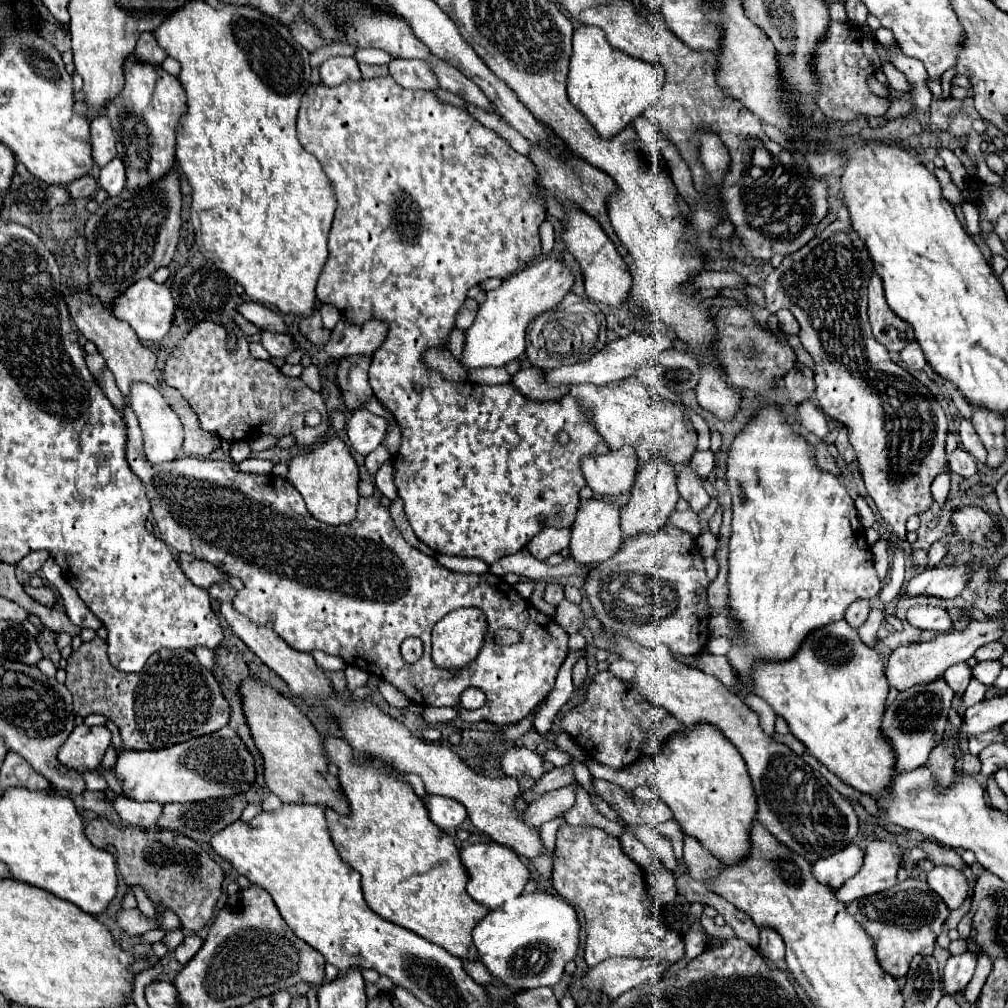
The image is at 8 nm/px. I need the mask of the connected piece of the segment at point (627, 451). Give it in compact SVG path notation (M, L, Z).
M625 445L619 451L605 455L591 455L583 459L583 473L587 485L597 495L625 495L631 493L639 459L633 447Z

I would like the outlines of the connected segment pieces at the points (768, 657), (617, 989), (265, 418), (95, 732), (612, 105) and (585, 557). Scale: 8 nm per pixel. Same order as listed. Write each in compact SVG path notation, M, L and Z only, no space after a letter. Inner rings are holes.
M765 405L757 413L757 417L747 425L747 429L735 437L731 453L729 453L729 463L727 463L727 489L731 491L731 497L733 497L733 533L731 533L731 541L729 541L729 575L727 575L729 599L725 603L725 609L711 617L709 631L711 631L711 635L725 635L733 641L733 647L729 649L727 659L729 659L729 665L739 675L739 697L743 697L743 695L753 693L753 689L751 689L751 669L753 669L755 663L791 659L799 651L799 645L803 645L803 637L809 637L809 633L813 633L815 629L821 629L827 623L843 619L843 613L847 611L847 605L851 605L853 601L875 597L881 591L881 581L879 581L877 571L873 567L873 553L871 553L871 547L865 541L863 527L857 519L855 503L847 495L841 477L837 477L833 473L827 473L827 471L821 471L815 465L813 447L805 439L801 439L799 435L795 435L791 431L791 425L783 421L783 415L777 407L767 407Z
M613 957L597 967L589 969L583 977L587 989L603 991L609 999L617 999L621 993L647 983L655 977L661 977L671 965L663 965L663 961L651 959L635 959L635 957Z
M199 321L199 325L195 325L165 359L163 381L181 391L181 395L197 411L201 427L229 443L249 441L259 435L293 435L299 447L307 449L317 445L331 425L321 393L309 389L301 377L285 377L269 361L255 359L249 353L249 337L243 335L237 341L235 353L225 349L225 341L227 331L221 325ZM309 409L317 409L321 413L321 423L315 427L309 427L303 421Z
M77 725L59 749L59 763L75 771L95 771L111 745L107 727Z
M581 25L575 31L567 95L601 137L619 133L625 125L633 123L633 119L641 115L649 105L653 105L663 91L663 81L663 69L659 65L651 65L647 61L629 57L619 49L613 49L599 27Z
M585 499L581 501L575 525L571 527L573 535L569 541L569 553L577 563L599 563L611 559L621 547L621 525L619 525L619 507L603 499Z

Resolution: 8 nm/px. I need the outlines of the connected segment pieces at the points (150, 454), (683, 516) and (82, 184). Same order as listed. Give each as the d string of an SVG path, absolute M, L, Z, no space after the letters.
M135 383L135 385L131 385L129 405L135 411L139 425L141 425L141 431L143 431L145 457L153 465L161 465L161 463L177 459L181 453L181 445L183 445L183 425L181 425L179 417L173 413L173 409L165 403L163 395L147 383Z
M673 511L669 517L669 525L675 525L679 529L687 529L687 533L695 533L695 539L707 531L707 523L701 521L693 511Z
M87 175L87 177L81 177L81 179L75 179L71 185L67 185L69 193L73 199L83 199L83 197L91 197L95 191L97 191L99 183L93 175Z

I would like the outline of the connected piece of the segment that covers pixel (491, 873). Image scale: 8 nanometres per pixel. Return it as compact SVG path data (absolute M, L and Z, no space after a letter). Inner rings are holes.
M473 843L461 849L461 861L469 873L469 883L467 883L467 893L487 905L489 909L497 909L509 899L515 899L519 893L523 893L525 883L529 881L529 869L525 863L519 859L519 855L499 843Z

